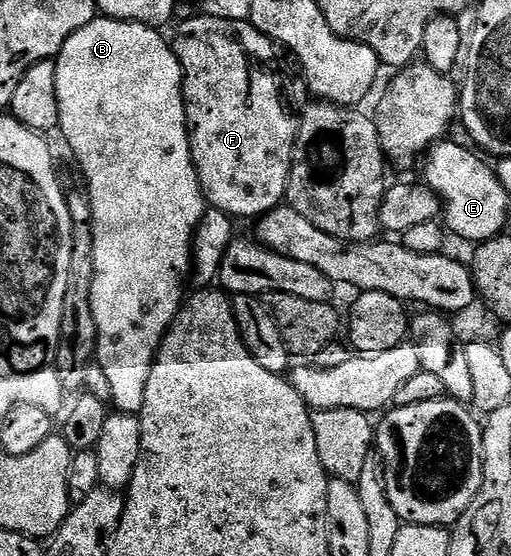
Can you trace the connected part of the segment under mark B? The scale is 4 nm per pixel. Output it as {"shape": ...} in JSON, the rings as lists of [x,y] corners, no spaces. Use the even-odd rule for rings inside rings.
{"shape":[[[95,18],[88,22],[58,51],[56,57],[56,98],[60,102],[60,118],[58,128],[66,139],[68,147],[74,151],[78,164],[82,167],[82,176],[86,179],[85,191],[90,197],[92,210],[92,227],[94,230],[94,261],[96,274],[92,278],[92,316],[96,322],[96,362],[105,371],[109,383],[112,385],[112,404],[119,412],[131,414],[141,413],[144,406],[144,390],[148,390],[148,374],[152,374],[152,366],[158,357],[158,348],[162,339],[169,332],[172,322],[178,317],[182,309],[182,283],[189,281],[192,276],[194,263],[194,237],[200,225],[202,216],[207,210],[206,198],[202,194],[202,187],[196,174],[196,166],[190,149],[190,128],[186,125],[186,103],[182,97],[182,67],[176,58],[171,41],[162,37],[163,33],[146,24],[133,24],[127,20],[111,20],[109,18]]]}

